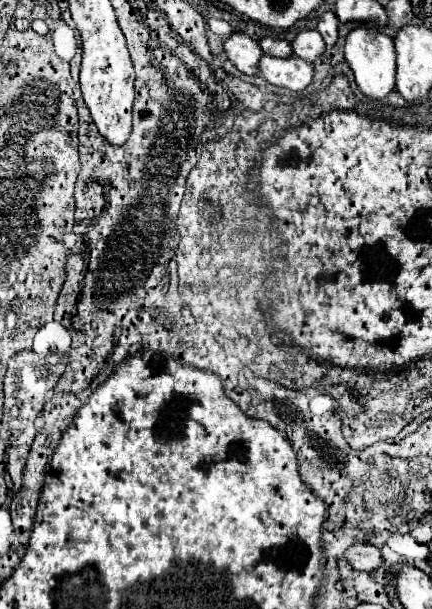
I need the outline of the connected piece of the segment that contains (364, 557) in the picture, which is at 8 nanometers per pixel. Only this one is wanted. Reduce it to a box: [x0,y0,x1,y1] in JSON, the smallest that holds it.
[345,541,381,571]

